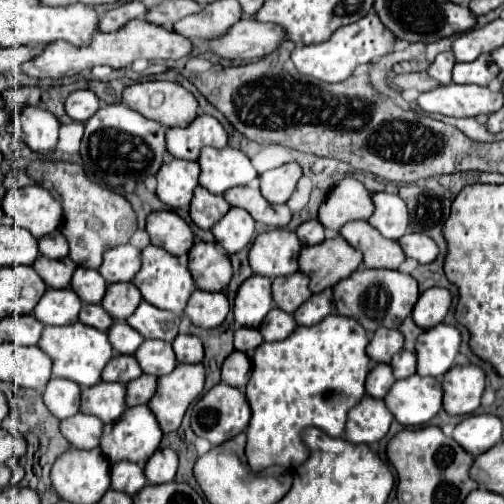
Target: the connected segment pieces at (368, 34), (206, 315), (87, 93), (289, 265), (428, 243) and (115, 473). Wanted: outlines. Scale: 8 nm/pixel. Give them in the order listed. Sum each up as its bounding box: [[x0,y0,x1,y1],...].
[[292,11,396,83],[184,289,230,329],[66,89,100,121],[248,229,302,279],[398,233,438,263],[110,461,146,495]]

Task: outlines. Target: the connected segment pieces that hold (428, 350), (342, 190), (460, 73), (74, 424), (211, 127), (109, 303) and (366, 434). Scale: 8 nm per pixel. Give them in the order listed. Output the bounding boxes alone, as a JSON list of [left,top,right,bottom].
[[416,323,460,377],[318,177,374,231],[454,55,500,85],[60,413,104,449],[166,115,228,161],[100,283,142,319],[342,395,392,443]]

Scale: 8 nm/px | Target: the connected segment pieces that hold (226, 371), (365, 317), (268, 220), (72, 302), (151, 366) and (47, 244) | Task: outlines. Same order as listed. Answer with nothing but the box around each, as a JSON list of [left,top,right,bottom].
[[222,351,250,389],[334,269,418,335],[224,187,292,227],[32,289,82,325],[134,339,176,377],[38,231,68,259]]

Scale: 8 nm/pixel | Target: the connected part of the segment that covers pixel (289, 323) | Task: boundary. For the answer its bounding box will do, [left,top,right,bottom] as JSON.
[258,307,296,341]

